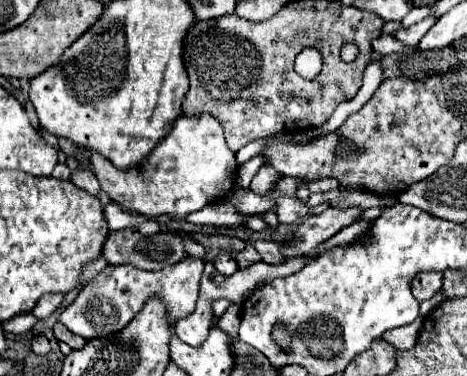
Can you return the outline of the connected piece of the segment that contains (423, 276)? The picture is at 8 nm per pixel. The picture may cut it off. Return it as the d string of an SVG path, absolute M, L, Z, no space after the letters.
M421 271L413 277L413 285L411 285L411 291L415 295L417 301L425 301L425 299L431 299L435 291L441 289L441 279L443 275L439 271Z

